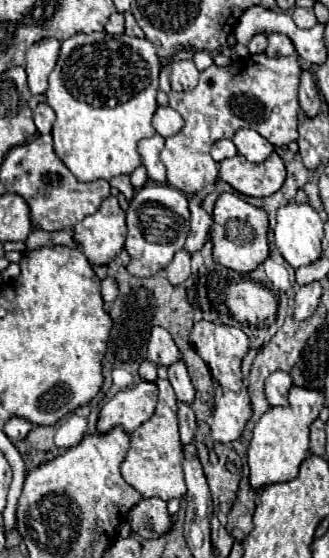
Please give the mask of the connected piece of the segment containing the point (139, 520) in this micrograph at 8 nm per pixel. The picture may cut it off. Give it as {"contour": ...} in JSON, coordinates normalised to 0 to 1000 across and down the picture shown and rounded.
{"contour":[[[489,892],[429,896],[392,918],[392,939],[429,964],[483,964],[520,946],[508,900]]]}

